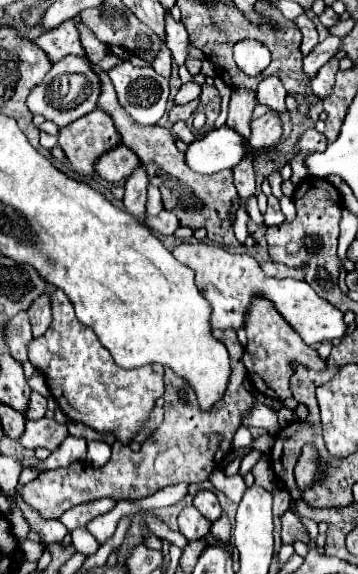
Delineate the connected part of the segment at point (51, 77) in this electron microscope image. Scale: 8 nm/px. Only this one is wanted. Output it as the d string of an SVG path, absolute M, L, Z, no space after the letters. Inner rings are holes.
M68 55L68 59L62 59L60 63L52 65L52 69L46 73L40 85L32 87L28 95L28 109L34 115L44 115L46 119L54 121L58 127L66 127L72 121L94 111L98 95L100 95L100 79L92 71L90 63L84 57Z

